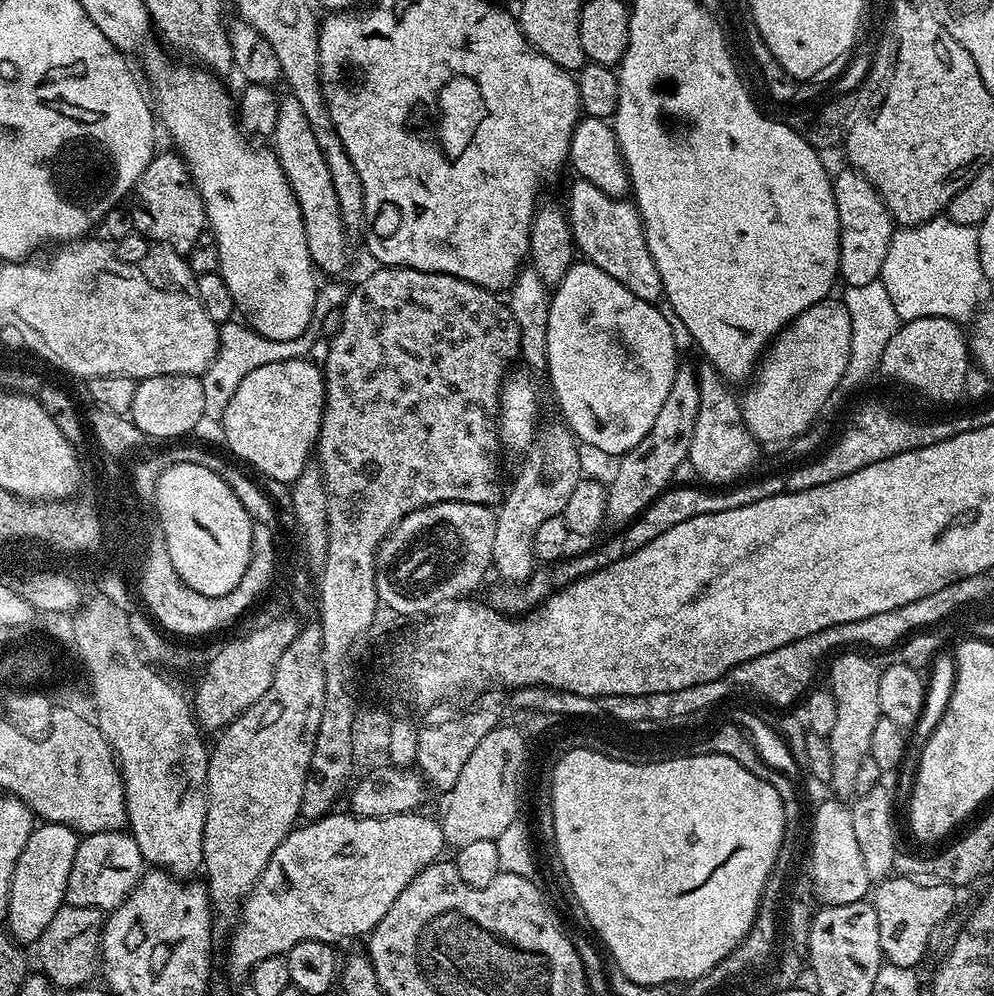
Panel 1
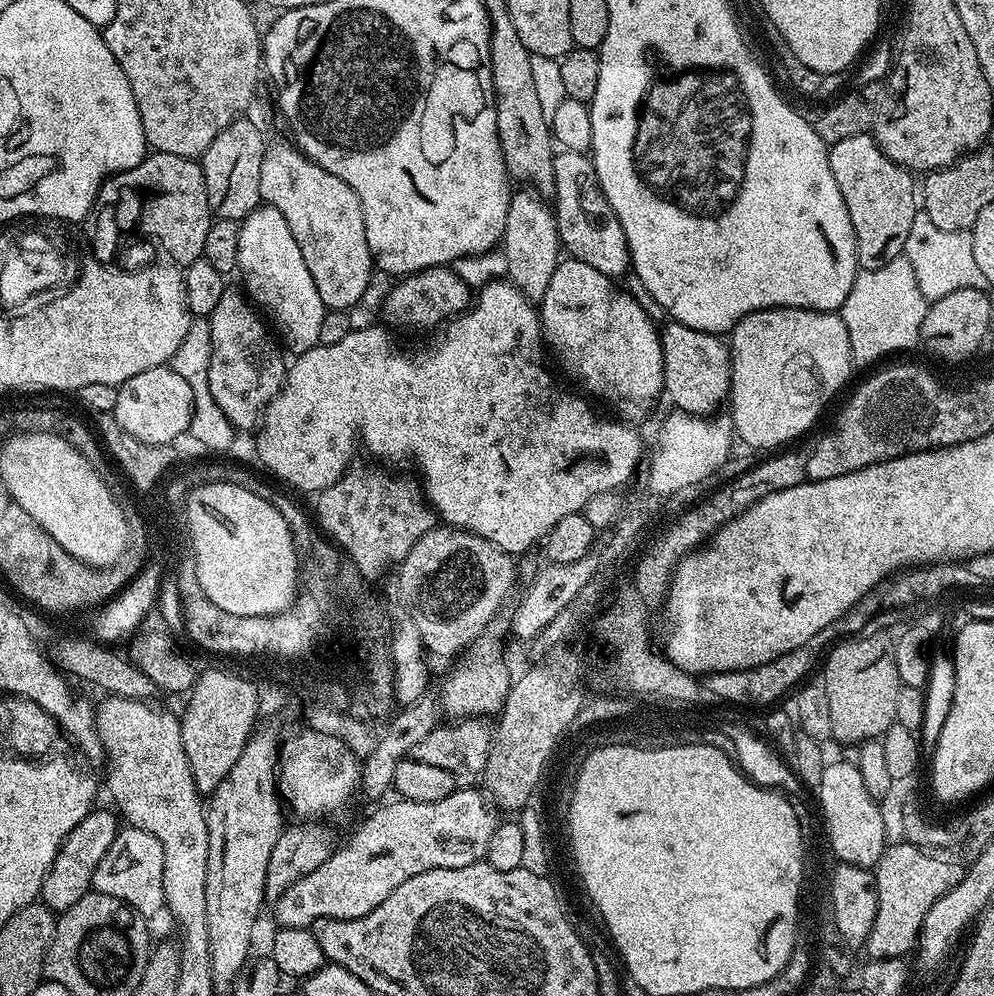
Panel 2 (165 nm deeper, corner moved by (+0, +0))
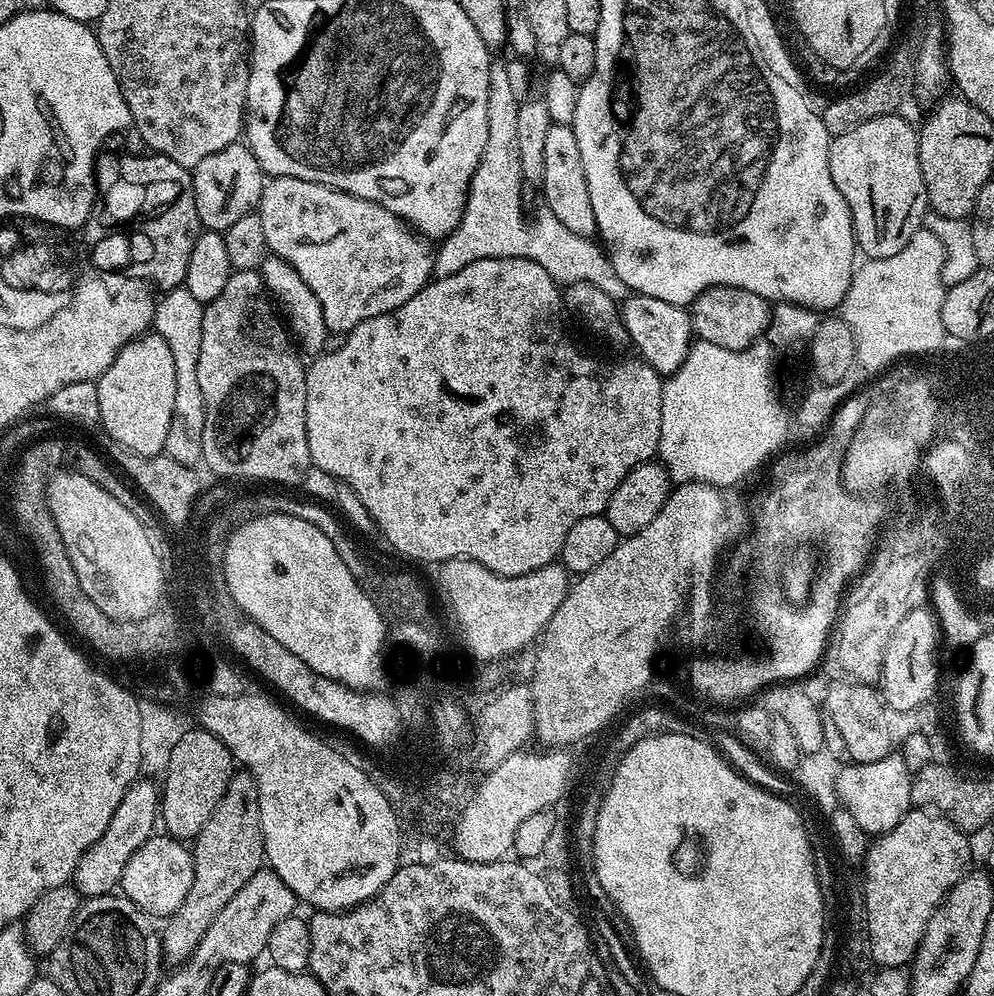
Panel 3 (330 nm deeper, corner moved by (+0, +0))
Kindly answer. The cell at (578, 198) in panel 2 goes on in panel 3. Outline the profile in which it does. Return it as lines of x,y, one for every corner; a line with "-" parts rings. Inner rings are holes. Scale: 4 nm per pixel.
554,124
546,134
542,159
546,166
542,169
542,193
547,211
564,223
574,234
589,238
597,235
594,210
590,206
590,190
586,186
586,174
582,170
582,153
578,150
578,138
571,124

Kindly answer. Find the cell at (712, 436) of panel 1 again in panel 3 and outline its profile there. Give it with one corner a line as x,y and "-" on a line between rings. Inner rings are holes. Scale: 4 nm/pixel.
630,294
619,305
618,311
627,339
632,339
633,346
640,351
637,352
639,359
645,360
660,377
672,376
682,362
686,362
686,354
694,343
692,313
687,307
662,302
662,298

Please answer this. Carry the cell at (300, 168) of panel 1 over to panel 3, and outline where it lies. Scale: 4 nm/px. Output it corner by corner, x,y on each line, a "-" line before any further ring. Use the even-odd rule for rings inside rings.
273,176
264,185
258,211
262,218
262,230
266,234
269,253
282,258
290,266
294,266
294,270
298,270
302,282
306,282
306,286
310,286
310,290
314,290
314,298
318,298
318,302
322,302
322,318
326,318
326,326
329,332
349,333
362,322
366,322
366,318
374,318
378,314
386,314
390,310
398,310
398,306
410,302
410,298
414,298
414,294
418,294
418,290
422,290
428,285
428,281
433,279
433,245
428,245
431,243
425,237
409,228
399,216
382,206
378,206
374,202
370,202
366,198
351,196
345,192
338,191
337,188
331,188
318,182
306,182
302,178

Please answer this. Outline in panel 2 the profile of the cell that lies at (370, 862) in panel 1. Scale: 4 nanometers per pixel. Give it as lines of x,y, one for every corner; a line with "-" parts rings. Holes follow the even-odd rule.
475,787
463,788
460,792
438,798
434,802
396,798
393,804
381,803
381,808
370,813
361,822
356,833
341,848
339,845
333,851
329,860
322,862
318,870
310,870
306,878
294,882
294,886
290,886
280,895
280,899
274,904
277,920
275,923
282,928
306,928
318,920
362,918
370,914
374,906
382,906
382,902
386,902
386,898
390,898
390,894
394,894
394,890
398,890
402,882
414,878
414,874
481,863
488,855
490,834
494,834
498,817
490,807
485,793
476,791

